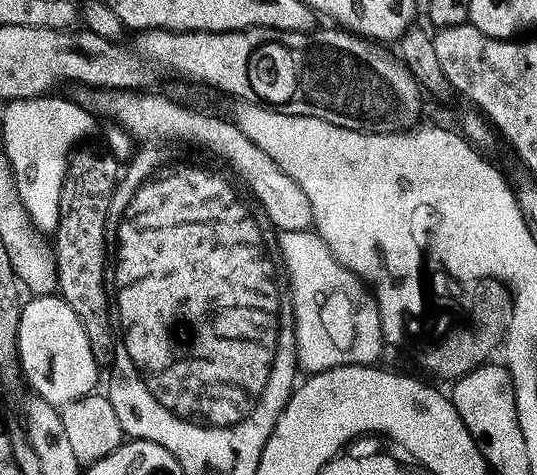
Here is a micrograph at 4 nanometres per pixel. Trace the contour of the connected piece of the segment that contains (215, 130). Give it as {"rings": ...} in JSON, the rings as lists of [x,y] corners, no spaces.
{"rings":[[[77,85],[74,101],[93,115],[109,114],[117,127],[127,130],[133,139],[167,140],[169,143],[189,142],[192,146],[201,146],[212,154],[228,161],[227,169],[241,183],[248,185],[248,190],[257,198],[255,201],[262,207],[264,215],[277,231],[298,232],[309,229],[313,225],[310,199],[302,188],[282,168],[238,128],[235,121],[218,118],[214,114],[202,114],[198,110],[190,110],[186,106],[167,98],[164,94],[144,94],[140,90],[102,90]]]}

